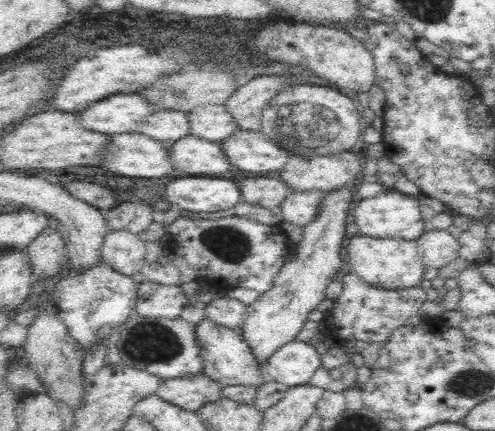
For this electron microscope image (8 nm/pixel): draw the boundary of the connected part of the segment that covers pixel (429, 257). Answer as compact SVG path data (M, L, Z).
M427 228L416 241L418 242L418 253L426 267L443 268L459 256L460 244L447 232L447 229Z

